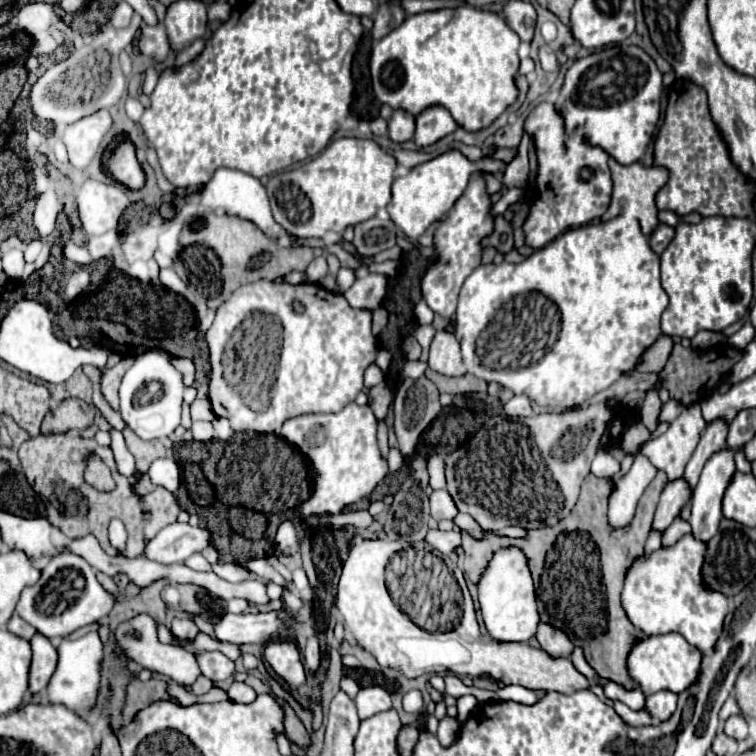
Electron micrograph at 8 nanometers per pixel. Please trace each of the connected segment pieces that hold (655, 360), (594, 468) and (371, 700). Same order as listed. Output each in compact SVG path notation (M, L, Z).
M660 336L660 338L642 354L636 370L638 370L638 372L650 372L650 370L646 370L648 366L660 366L660 368L662 368L662 366L666 364L668 356L670 356L670 350L672 350L672 338Z
M608 450L600 451L591 464L591 473L599 478L611 478L618 472L618 460Z
M374 684L374 686L360 688L354 702L358 708L358 716L364 720L366 716L374 716L378 712L388 710L390 708L390 694L386 688Z

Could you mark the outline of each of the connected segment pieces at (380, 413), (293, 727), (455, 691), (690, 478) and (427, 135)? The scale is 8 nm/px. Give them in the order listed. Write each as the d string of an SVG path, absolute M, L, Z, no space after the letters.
M378 384L368 390L368 406L372 408L376 420L384 420L392 404L392 392L386 384Z
M284 708L284 710L286 710L286 738L302 748L310 746L310 734L300 722L300 718L294 714L292 708Z
M448 672L448 674L444 676L444 682L446 682L446 694L452 696L452 698L458 698L458 696L462 696L462 694L476 694L476 688L468 688L468 686L462 684L462 680L460 680L456 674L452 674L452 672Z
M716 418L712 420L708 426L706 426L706 432L702 434L690 462L686 464L686 470L684 470L684 478L686 482L694 488L696 482L698 482L698 476L702 472L702 466L704 462L714 454L718 452L720 448L726 446L726 434L728 434L728 422L724 418Z
M428 106L424 112L416 116L416 132L414 142L416 146L430 146L436 140L444 138L446 134L454 132L458 124L450 116L450 112L442 106Z

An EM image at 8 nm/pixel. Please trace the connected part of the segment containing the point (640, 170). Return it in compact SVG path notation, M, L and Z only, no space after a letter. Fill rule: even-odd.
M614 158L608 160L608 166L610 166L610 172L612 172L612 180L614 180L614 192L612 192L612 204L610 204L608 212L604 214L606 218L602 218L602 220L612 220L620 214L632 214L632 216L638 218L642 232L646 236L650 236L650 232L658 226L658 218L656 218L658 210L656 210L656 204L654 204L654 196L668 180L666 168L662 168L662 166L650 166L648 168L648 166L642 166L640 162L634 162L630 166L622 166Z

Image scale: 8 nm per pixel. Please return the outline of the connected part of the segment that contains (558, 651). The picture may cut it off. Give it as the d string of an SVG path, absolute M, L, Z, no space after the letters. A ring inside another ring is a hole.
M546 622L538 624L536 638L538 638L542 650L550 652L550 656L570 656L572 648L574 648L574 644L566 632L562 632L560 628L546 624Z

